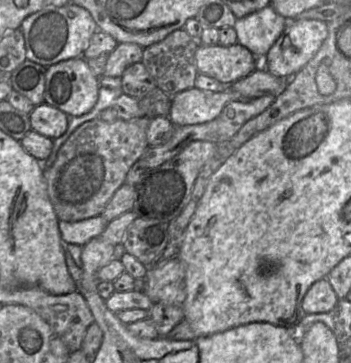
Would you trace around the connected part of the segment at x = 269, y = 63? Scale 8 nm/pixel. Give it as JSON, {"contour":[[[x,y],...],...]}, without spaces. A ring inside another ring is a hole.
{"contour":[[[289,20],[260,66],[274,76],[291,78],[315,56],[327,36],[328,23],[324,21]]]}

